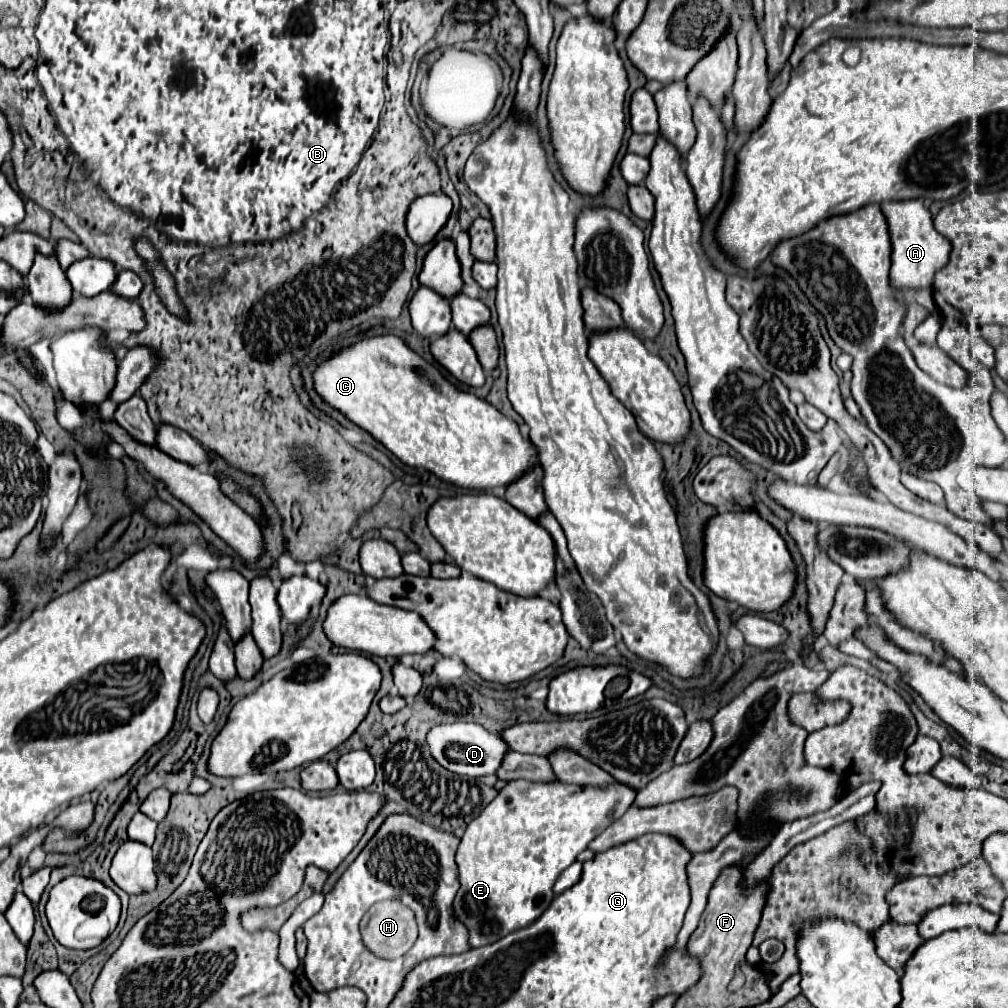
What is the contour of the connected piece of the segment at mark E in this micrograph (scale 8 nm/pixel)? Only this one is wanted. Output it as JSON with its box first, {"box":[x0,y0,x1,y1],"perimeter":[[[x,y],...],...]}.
{"box":[454,780,636,948],"perimeter":[[[528,780],[508,782],[506,788],[474,818],[456,852],[456,864],[460,872],[460,890],[454,898],[454,914],[470,932],[470,948],[480,948],[492,944],[510,932],[530,926],[552,902],[552,886],[576,856],[588,848],[588,844],[602,834],[612,822],[622,818],[626,810],[634,804],[636,794],[628,786],[608,786],[608,790],[598,790],[592,786],[572,786],[564,782],[538,784]]]}

